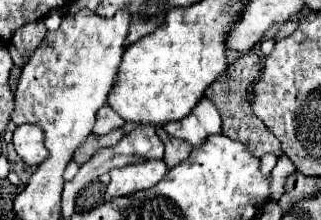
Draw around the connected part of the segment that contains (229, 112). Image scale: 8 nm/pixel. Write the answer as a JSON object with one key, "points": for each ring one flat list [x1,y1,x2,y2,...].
{"points":[[250,50,240,60,236,60,234,64,228,66,228,70,206,90,206,98,214,102,214,106,218,108,218,112,222,116,222,134,224,136,246,144,246,148,250,148,250,152,254,152,254,156,258,156,258,158,262,158,264,154,280,156,282,150,280,150,278,138,266,128,266,124,262,124,262,120,258,120,258,116,254,116,250,100,248,100,248,92,258,82,260,70,262,70,260,58,254,50]]}

